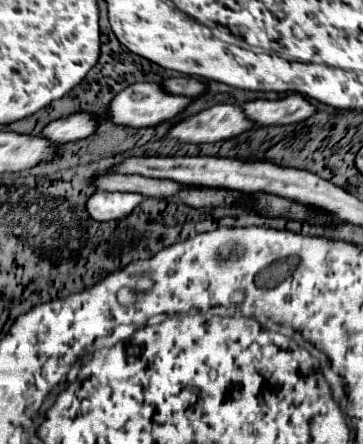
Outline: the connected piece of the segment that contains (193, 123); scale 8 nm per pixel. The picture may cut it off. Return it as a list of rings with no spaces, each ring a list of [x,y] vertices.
[[[215,104],[211,108],[201,110],[199,114],[187,116],[175,126],[169,128],[171,138],[179,142],[203,144],[203,142],[219,142],[231,136],[237,136],[253,126],[251,120],[245,118],[243,110],[233,104]]]

